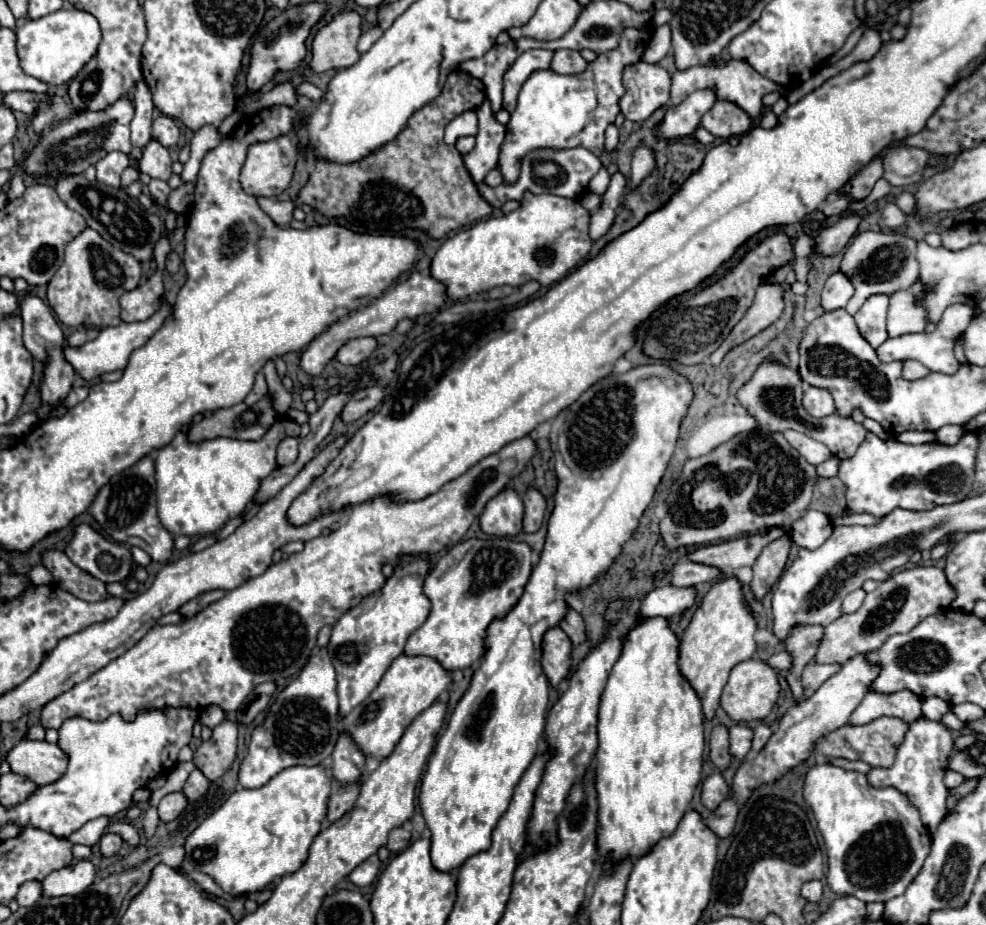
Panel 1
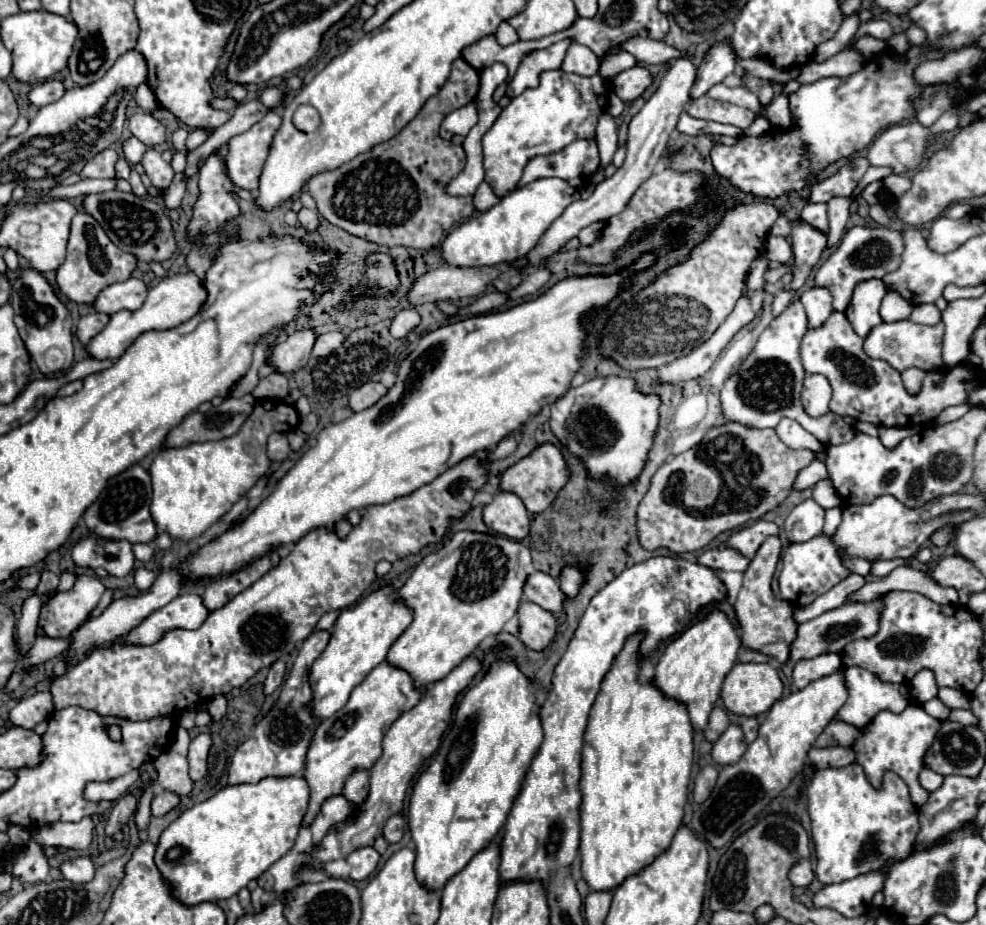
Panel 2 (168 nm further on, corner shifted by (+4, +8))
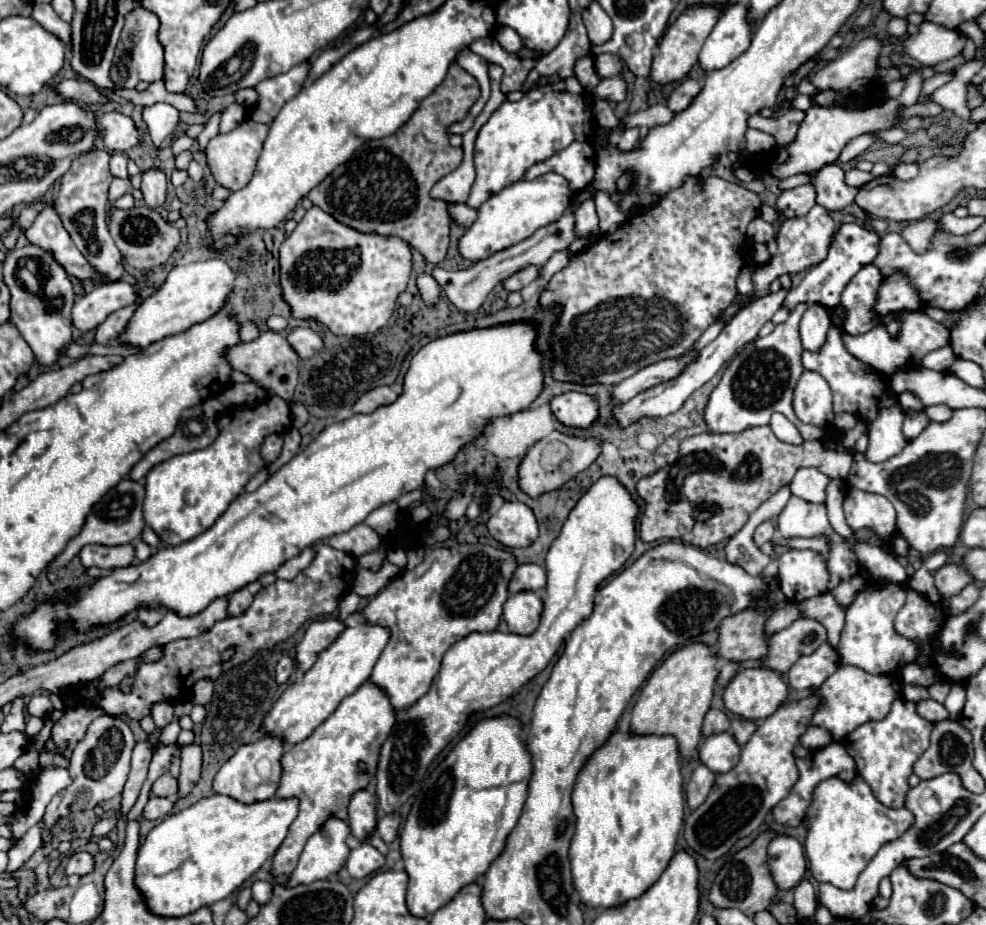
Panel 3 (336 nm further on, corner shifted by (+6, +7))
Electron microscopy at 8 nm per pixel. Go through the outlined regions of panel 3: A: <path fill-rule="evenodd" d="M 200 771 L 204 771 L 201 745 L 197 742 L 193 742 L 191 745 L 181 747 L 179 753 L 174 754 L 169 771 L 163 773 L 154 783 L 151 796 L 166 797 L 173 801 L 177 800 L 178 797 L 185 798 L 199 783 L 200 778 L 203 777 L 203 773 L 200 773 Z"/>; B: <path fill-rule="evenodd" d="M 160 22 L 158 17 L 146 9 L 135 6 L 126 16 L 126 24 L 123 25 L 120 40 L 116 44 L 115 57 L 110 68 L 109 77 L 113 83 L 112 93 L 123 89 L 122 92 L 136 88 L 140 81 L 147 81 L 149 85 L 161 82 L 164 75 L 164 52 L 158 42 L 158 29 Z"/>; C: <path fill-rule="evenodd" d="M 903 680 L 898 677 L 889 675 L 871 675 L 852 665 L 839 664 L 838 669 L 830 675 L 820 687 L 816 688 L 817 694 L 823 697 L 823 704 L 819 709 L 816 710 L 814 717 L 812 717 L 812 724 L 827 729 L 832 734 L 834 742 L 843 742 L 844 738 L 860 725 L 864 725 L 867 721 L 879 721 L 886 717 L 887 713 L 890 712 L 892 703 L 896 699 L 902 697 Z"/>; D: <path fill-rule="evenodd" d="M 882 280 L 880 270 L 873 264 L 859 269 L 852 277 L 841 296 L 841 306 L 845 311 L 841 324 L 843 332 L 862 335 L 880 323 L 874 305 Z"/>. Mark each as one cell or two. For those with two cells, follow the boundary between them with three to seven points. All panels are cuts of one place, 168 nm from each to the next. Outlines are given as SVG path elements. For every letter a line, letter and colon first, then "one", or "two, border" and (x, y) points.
A: two, border (178, 754), (180, 758), (178, 796)
B: one
C: one
D: one

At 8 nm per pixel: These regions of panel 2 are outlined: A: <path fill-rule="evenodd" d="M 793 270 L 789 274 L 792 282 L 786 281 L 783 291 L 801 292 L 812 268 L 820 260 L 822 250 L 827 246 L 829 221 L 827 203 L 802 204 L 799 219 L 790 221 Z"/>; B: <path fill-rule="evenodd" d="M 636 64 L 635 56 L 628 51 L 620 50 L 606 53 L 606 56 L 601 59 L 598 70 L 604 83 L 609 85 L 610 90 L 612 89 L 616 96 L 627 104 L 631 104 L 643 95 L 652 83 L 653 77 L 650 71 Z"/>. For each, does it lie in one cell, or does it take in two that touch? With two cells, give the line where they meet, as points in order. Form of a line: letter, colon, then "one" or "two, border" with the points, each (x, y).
A: two, border (798, 220), (804, 221), (826, 235)
B: two, border (635, 65), (618, 73), (610, 81), (610, 85)

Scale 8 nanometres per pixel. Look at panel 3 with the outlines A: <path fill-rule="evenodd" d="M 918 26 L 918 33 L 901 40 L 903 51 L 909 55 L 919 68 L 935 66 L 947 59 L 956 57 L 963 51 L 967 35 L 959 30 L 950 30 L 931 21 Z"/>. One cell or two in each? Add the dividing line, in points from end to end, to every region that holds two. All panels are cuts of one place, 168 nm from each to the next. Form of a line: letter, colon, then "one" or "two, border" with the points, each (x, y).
A: one

